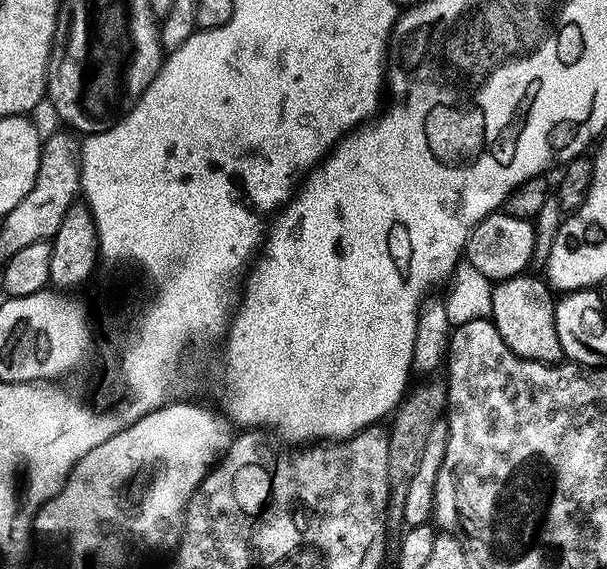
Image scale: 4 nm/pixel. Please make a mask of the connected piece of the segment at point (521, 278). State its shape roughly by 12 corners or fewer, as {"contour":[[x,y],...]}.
{"contour":[[525,272],[493,285],[490,320],[515,355],[564,358],[556,298]]}

